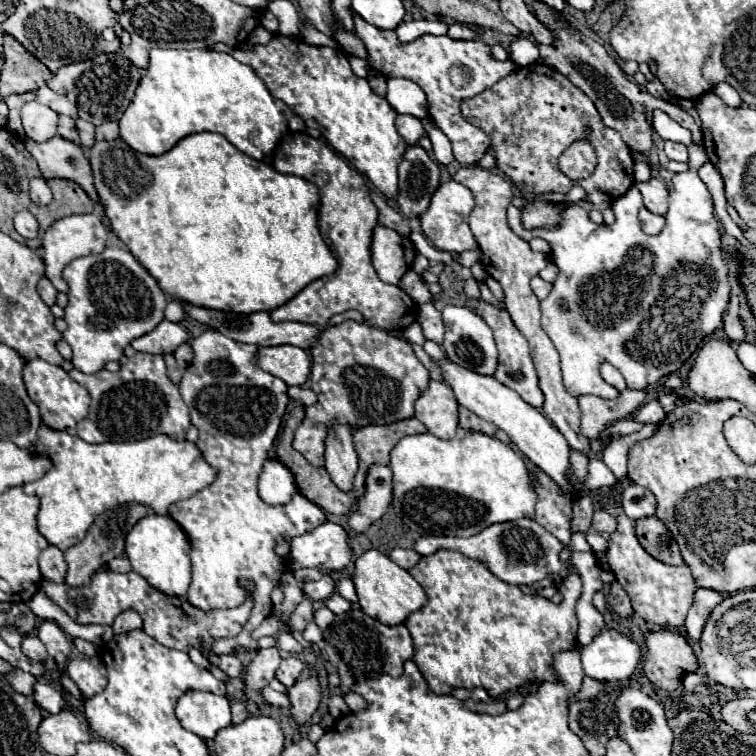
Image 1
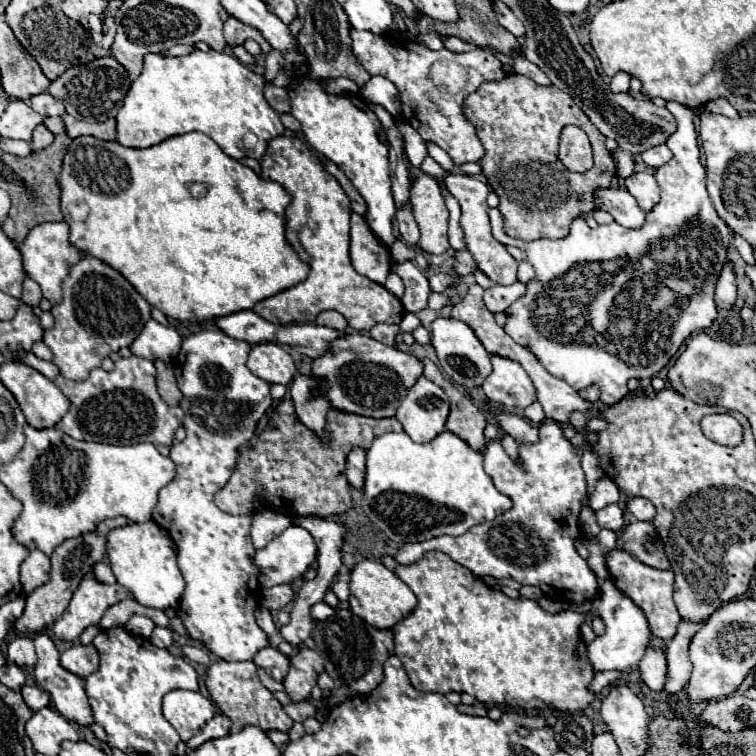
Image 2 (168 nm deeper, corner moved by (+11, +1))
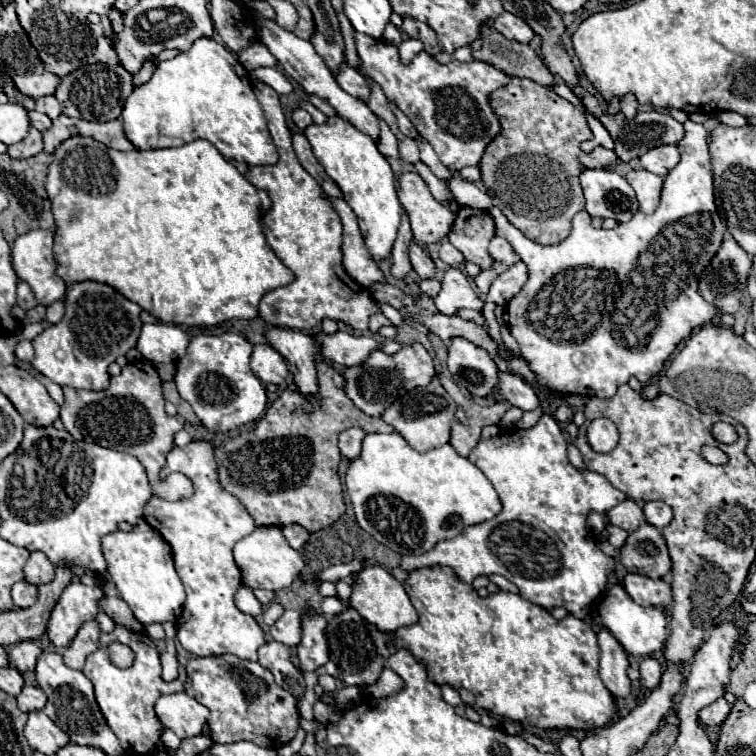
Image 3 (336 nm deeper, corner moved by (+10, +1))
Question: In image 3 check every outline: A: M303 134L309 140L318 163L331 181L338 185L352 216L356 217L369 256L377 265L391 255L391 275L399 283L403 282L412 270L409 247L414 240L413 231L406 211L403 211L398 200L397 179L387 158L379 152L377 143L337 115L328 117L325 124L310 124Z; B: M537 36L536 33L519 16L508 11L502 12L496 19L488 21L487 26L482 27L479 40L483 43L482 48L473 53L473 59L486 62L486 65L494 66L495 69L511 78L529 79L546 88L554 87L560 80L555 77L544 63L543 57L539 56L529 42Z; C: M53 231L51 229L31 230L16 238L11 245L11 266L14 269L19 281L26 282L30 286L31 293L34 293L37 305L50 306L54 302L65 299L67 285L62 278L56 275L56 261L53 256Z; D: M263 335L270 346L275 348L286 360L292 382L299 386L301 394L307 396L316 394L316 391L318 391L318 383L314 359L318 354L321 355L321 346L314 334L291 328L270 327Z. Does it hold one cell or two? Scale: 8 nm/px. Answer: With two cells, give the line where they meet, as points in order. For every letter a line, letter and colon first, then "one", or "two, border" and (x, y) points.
A: two, border (403, 211), (390, 252), (391, 254)
B: two, border (494, 19), (492, 26), (496, 32), (499, 32), (507, 39), (528, 44)
C: one
D: one

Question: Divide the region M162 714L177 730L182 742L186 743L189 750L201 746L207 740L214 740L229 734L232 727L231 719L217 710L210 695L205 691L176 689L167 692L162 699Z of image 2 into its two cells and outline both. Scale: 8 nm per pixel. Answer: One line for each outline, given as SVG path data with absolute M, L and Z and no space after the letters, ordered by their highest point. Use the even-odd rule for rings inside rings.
M176 689L162 699L163 717L185 743L202 730L216 711L215 703L205 691Z
M217 710L215 716L207 721L207 724L203 726L202 730L193 736L193 738L187 740L186 745L189 750L195 749L207 742L207 740L214 740L229 734L231 727L231 719Z

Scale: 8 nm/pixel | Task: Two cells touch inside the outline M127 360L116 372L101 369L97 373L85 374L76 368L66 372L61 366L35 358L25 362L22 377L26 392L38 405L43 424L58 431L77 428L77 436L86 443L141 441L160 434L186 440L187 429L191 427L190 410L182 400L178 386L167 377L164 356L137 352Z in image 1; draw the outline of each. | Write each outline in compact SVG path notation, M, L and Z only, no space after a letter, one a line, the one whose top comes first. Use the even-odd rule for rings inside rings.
M137 352L127 360L128 362L116 372L101 369L97 373L85 374L76 368L68 372L76 383L88 390L91 397L88 416L77 423L77 436L90 444L141 441L160 434L175 440L186 440L187 429L191 427L190 410L182 400L178 386L167 377L164 356Z
M29 359L28 362L24 364L22 377L24 386L26 386L26 392L28 392L30 399L38 405L43 424L50 427L50 429L64 431L72 429L72 427L77 428L77 423L88 416L91 401L88 390L82 387L82 385L79 385L79 383L76 383L61 366L47 363L44 359Z

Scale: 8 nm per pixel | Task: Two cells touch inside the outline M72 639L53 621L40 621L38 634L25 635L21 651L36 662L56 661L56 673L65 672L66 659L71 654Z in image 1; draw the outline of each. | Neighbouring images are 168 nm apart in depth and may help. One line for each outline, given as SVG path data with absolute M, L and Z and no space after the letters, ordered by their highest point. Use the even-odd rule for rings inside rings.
M40 621L37 636L44 643L50 660L56 661L56 673L65 672L66 659L71 654L72 639L53 621Z
M37 634L25 635L24 639L21 641L21 651L32 661L43 663L48 663L48 661L50 661L47 649L44 643L40 641Z

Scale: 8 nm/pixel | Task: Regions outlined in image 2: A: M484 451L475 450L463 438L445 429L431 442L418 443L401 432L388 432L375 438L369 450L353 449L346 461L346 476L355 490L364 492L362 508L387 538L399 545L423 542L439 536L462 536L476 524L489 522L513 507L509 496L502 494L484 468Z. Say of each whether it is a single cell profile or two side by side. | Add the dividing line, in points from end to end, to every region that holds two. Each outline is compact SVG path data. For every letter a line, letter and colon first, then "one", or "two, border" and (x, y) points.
A: two, border (366, 451), (365, 471), (363, 491)

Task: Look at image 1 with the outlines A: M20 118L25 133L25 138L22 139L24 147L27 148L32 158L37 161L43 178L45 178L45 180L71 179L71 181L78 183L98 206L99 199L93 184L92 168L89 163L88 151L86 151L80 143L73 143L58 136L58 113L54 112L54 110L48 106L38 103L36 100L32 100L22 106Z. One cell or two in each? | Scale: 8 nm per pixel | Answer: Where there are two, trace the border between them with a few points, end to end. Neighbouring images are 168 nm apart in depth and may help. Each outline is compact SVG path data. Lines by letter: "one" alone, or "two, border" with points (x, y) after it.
A: two, border (57, 134), (39, 142), (29, 137), (25, 138)

